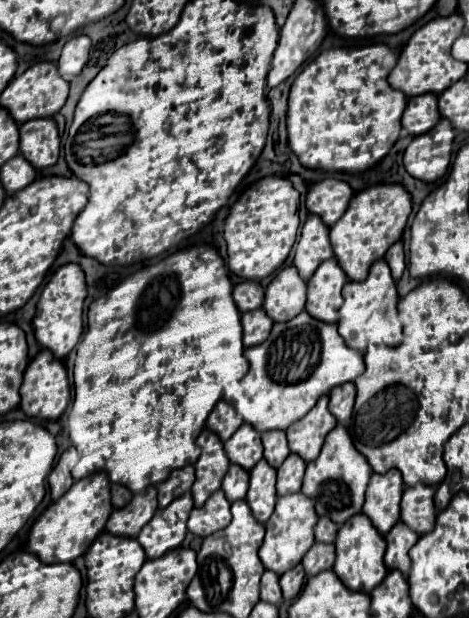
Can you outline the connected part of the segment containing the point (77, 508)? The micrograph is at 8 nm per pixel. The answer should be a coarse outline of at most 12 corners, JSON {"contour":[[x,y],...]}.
{"contour":[[109,478],[77,480],[31,526],[29,552],[73,562],[113,512]]}

